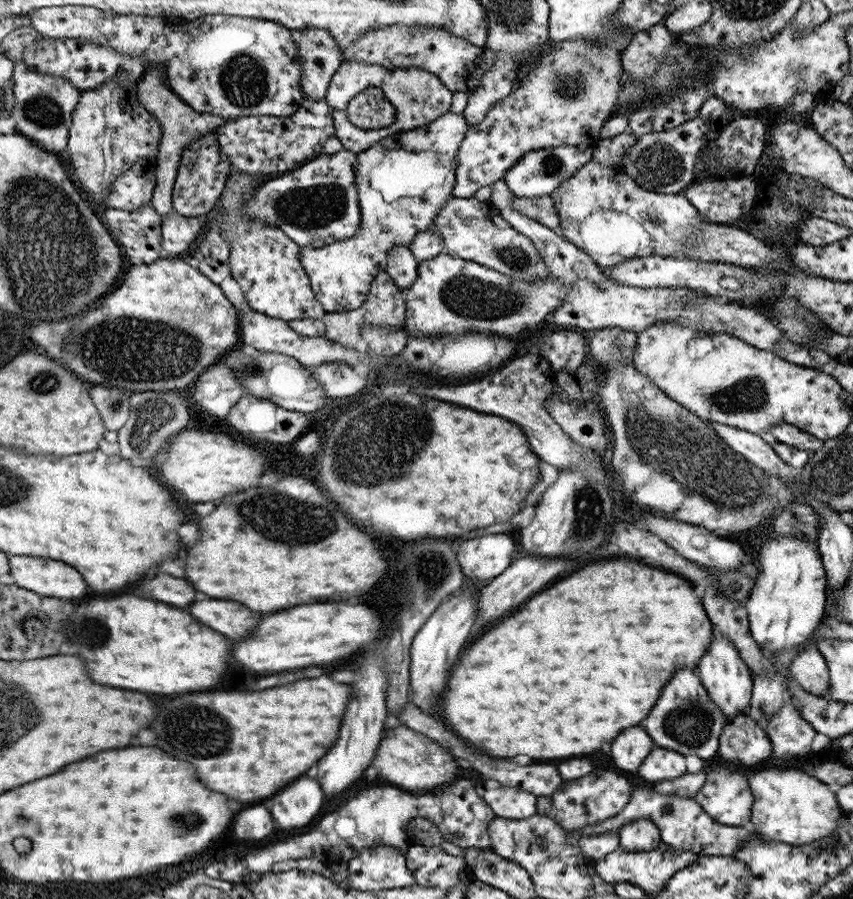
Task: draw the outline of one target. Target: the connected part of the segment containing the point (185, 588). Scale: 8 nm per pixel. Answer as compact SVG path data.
M158 574L140 584L140 594L150 594L154 600L162 600L174 606L188 606L196 600L196 590L190 582L182 578L172 578L168 574Z

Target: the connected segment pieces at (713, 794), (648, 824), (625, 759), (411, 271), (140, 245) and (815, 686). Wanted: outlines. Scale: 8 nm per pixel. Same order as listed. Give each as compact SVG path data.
M726 768L708 772L704 786L693 799L720 824L749 826L753 794L746 772Z
M649 818L629 822L619 828L619 846L626 852L650 852L660 847L660 831Z
M634 726L634 728L626 728L614 740L610 754L614 764L620 770L636 772L654 748L654 741L650 739L650 736L642 728Z
M400 246L388 256L386 272L400 289L408 290L417 277L418 262L409 247Z
M142 203L138 210L132 212L104 207L101 213L114 240L132 264L150 264L163 256L162 215L152 204Z
M808 648L794 657L789 672L794 682L819 697L825 696L831 685L828 665L817 648Z

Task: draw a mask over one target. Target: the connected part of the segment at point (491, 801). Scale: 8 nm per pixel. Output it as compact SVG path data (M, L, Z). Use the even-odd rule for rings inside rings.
M496 788L486 790L484 800L494 811L495 816L510 820L522 820L537 813L536 799L538 796L519 788Z

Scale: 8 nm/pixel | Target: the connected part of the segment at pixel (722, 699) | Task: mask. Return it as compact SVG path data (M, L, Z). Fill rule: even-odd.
M716 630L714 640L710 644L710 652L706 652L706 656L702 656L702 660L700 660L698 676L700 676L700 682L707 690L710 699L714 701L714 705L722 711L726 722L742 713L750 704L753 675L749 666L746 666L746 663L740 658L738 649L733 645L733 642L725 636L720 636L718 630Z

